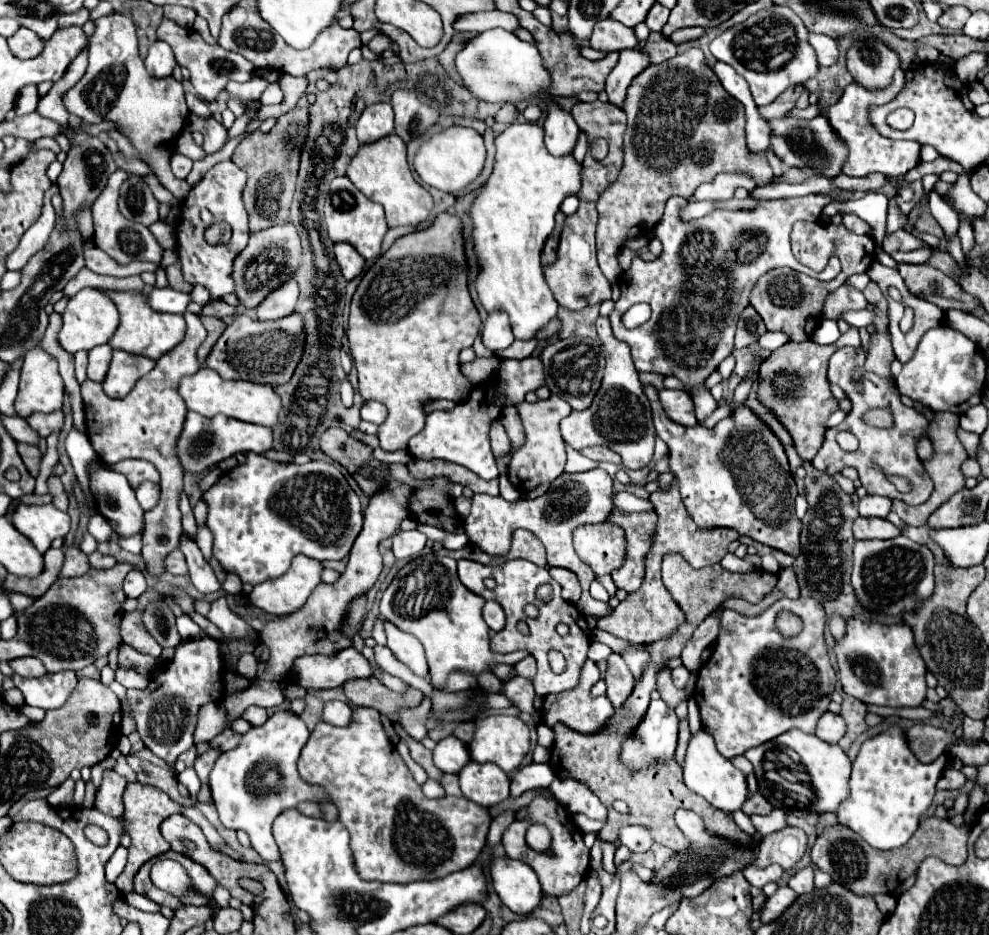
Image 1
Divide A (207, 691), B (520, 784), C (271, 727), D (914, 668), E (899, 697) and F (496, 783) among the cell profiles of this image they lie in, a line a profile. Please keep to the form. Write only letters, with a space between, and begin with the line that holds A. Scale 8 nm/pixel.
A
B
C
D E
F

